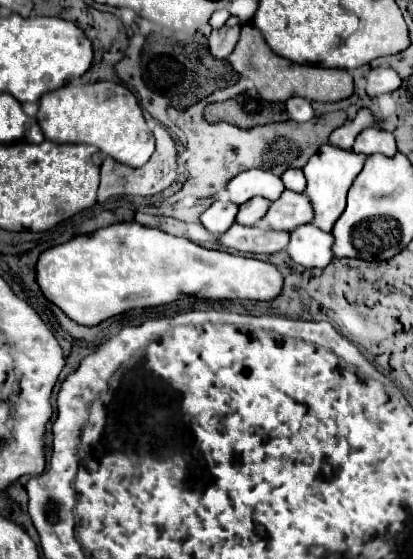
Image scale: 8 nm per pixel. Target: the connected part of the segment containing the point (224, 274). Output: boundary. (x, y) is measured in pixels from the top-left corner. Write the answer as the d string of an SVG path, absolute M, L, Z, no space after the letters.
M120 222L120 224L112 224L108 228L100 228L92 234L82 234L82 236L76 236L72 238L70 242L66 244L58 244L54 248L48 248L40 254L38 258L38 266L36 266L36 282L40 284L44 296L54 302L66 316L70 316L74 322L82 324L82 326L96 326L100 324L102 320L110 318L110 316L116 316L116 314L122 314L122 312L128 312L128 310L134 310L134 308L152 308L152 306L162 306L162 304L168 304L168 302L174 302L178 300L180 296L202 296L202 298L212 298L212 300L234 300L234 298L240 298L240 300L272 300L280 294L282 290L282 274L268 262L262 262L262 260L256 260L256 258L244 258L244 256L234 256L234 254L228 254L228 252L222 252L222 250L208 250L208 248L202 248L186 238L176 238L176 236L170 236L158 228L146 228L138 222Z

